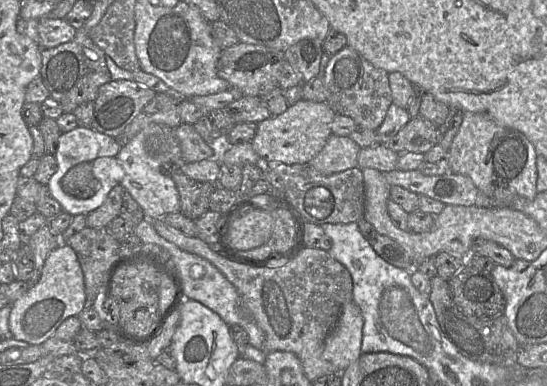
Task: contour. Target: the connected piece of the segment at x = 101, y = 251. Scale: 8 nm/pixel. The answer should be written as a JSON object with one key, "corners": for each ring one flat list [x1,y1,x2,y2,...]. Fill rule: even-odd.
{"corners":[[85,227,62,243,70,246,77,255,84,276,84,310,92,308,101,287,105,284,110,265,120,257,120,242,106,227]]}

